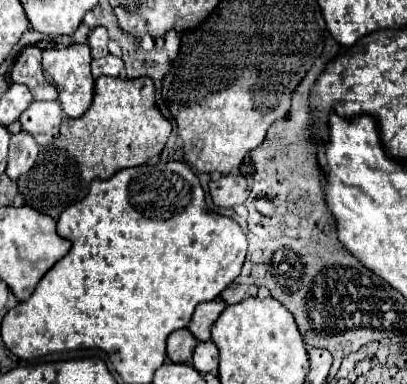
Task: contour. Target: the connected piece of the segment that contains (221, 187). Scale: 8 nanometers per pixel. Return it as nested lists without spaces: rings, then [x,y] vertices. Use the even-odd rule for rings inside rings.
[[[233,172],[227,176],[215,176],[209,182],[209,192],[215,206],[221,206],[221,208],[233,208],[233,206],[245,204],[245,200],[249,198],[247,180],[239,172]]]

